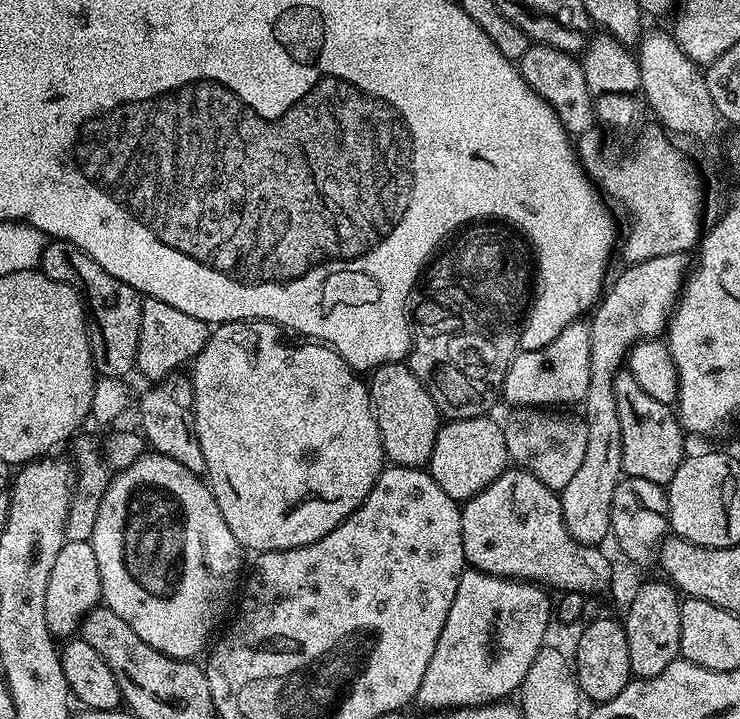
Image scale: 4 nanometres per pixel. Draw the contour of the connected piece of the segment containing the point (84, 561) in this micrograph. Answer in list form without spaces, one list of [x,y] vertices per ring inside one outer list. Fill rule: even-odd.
[[[65,539],[62,550],[58,550],[58,558],[54,558],[50,582],[46,582],[46,622],[53,637],[71,637],[84,621],[84,616],[101,603],[101,590],[98,558],[94,558],[92,543],[87,540]]]

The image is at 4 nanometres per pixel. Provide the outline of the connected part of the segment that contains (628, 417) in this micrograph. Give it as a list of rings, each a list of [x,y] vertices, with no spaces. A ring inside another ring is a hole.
[[[621,370],[614,378],[614,406],[618,406],[618,423],[622,429],[623,475],[646,478],[646,482],[667,486],[686,455],[686,433],[680,426],[680,417],[676,415],[673,405],[650,398],[650,394],[634,382],[629,372]]]

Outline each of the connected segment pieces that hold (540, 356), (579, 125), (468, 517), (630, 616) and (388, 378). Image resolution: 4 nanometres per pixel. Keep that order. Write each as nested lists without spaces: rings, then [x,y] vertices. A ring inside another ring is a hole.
[[[577,322],[566,326],[546,346],[533,352],[517,351],[511,366],[506,370],[506,378],[502,389],[503,403],[513,404],[516,410],[548,410],[552,404],[579,405],[586,398],[586,390],[590,390],[590,330],[588,324]]]
[[[529,43],[526,54],[518,61],[520,76],[558,114],[562,126],[569,136],[579,138],[597,123],[592,95],[586,86],[584,65],[571,52],[563,52],[549,44]]]
[[[509,467],[486,490],[463,501],[462,550],[475,571],[527,580],[564,592],[600,594],[612,584],[612,564],[596,546],[579,544],[566,530],[560,497],[524,468]]]
[[[660,580],[646,581],[633,594],[632,601],[628,604],[628,613],[622,616],[626,646],[630,650],[630,670],[633,677],[642,680],[654,678],[654,674],[662,674],[662,670],[666,670],[666,666],[670,666],[670,662],[680,656],[681,597],[671,583]]]
[[[407,363],[384,364],[371,373],[368,397],[372,399],[372,413],[378,422],[385,457],[402,468],[424,468],[442,423],[438,406],[434,398],[430,398],[426,386],[418,382]]]

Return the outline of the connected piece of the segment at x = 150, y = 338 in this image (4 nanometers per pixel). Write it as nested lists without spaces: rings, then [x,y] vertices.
[[[145,299],[142,303],[142,322],[135,371],[141,372],[148,382],[164,380],[177,370],[183,369],[180,368],[183,364],[184,367],[191,365],[204,343],[208,341],[209,335],[209,325],[203,320],[194,318],[182,310],[174,310],[174,306],[161,300]]]

